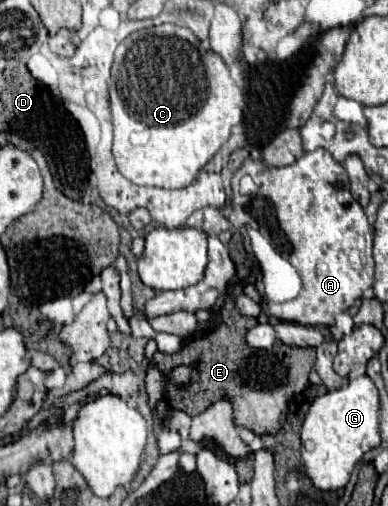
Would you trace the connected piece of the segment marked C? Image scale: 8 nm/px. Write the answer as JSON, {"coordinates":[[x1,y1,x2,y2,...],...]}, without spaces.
{"coordinates":[[160,24,138,30,116,48,112,64,110,112,112,124,116,126,112,146,116,166,122,176,140,186,184,188,196,180,200,168,230,138,232,126,242,122,242,106,242,90,230,78,228,66,216,52,198,50,198,38,190,28]]}

